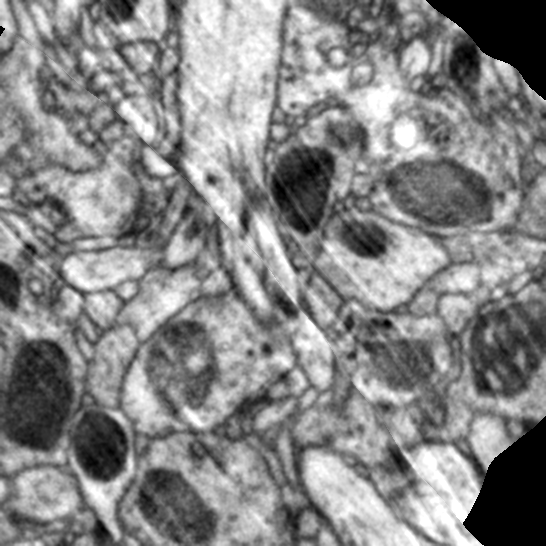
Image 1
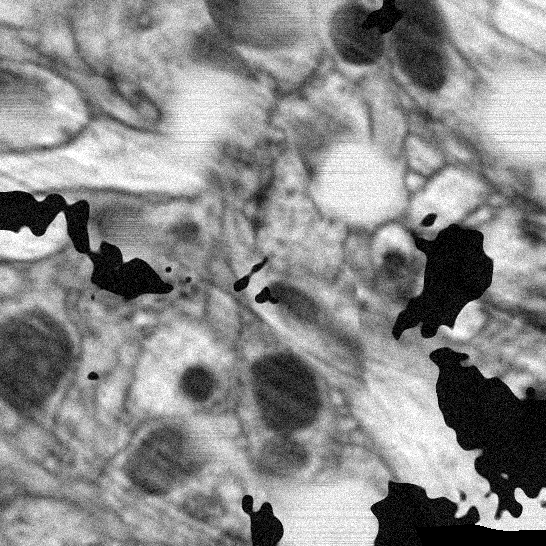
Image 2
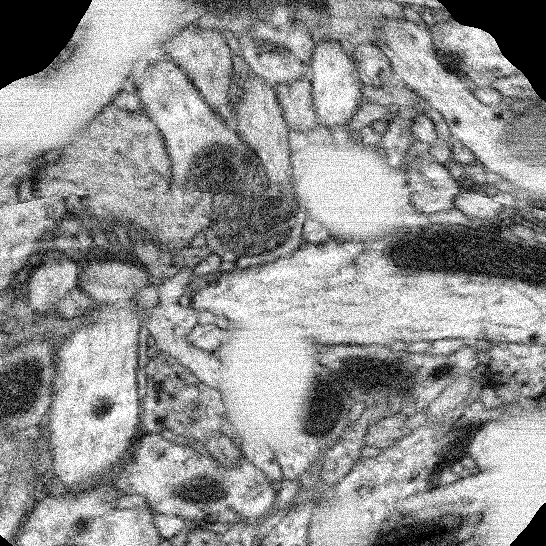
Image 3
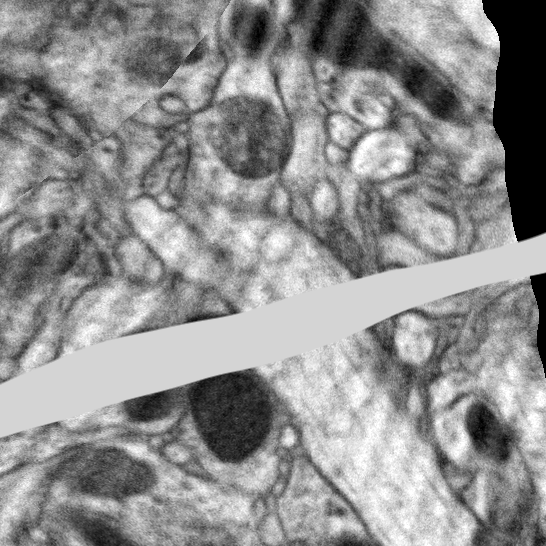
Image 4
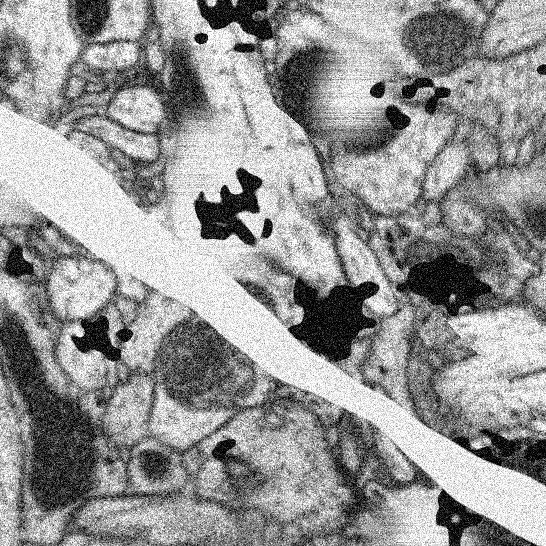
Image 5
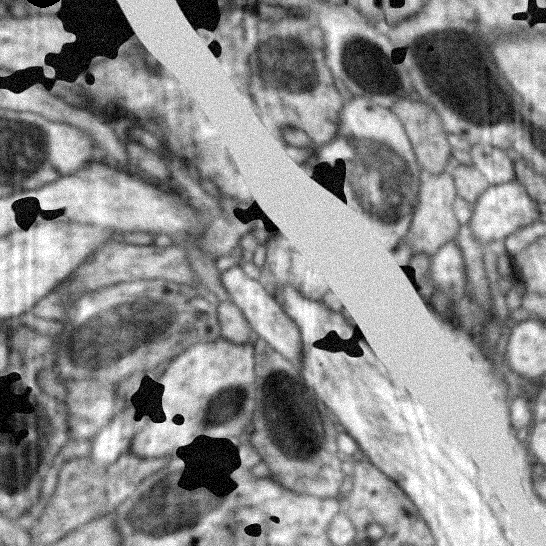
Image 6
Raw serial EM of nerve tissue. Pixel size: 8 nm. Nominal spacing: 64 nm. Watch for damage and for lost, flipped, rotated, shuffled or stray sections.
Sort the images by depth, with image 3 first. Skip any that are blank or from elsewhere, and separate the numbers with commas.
3, 5, 4, 6, 1, 2

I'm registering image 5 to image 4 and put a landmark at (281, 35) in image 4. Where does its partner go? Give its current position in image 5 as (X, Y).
(126, 451)

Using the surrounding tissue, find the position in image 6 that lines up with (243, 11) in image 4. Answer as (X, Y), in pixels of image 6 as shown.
(357, 45)

